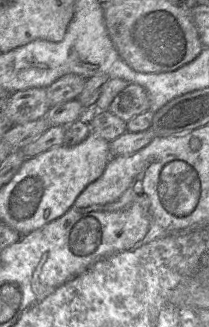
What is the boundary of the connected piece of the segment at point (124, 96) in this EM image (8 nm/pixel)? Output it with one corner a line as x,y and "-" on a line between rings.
128,84
116,95
108,111
118,116
125,122
149,110
150,97
145,88
138,84

